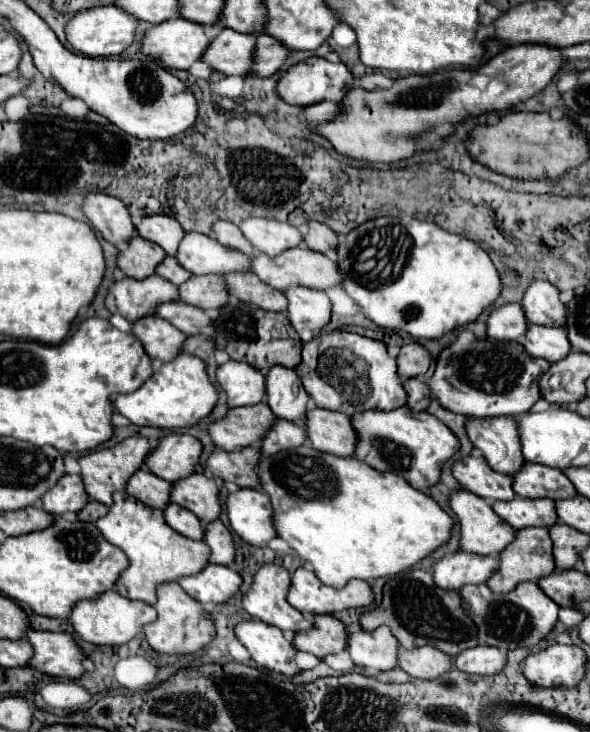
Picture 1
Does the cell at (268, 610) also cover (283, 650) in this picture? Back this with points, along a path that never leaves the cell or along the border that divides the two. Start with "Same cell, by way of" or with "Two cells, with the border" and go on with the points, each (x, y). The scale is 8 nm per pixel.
Two cells, with the border (252, 619), (261, 620), (261, 622), (264, 622), (265, 624), (276, 626), (277, 628), (280, 628), (284, 633)

